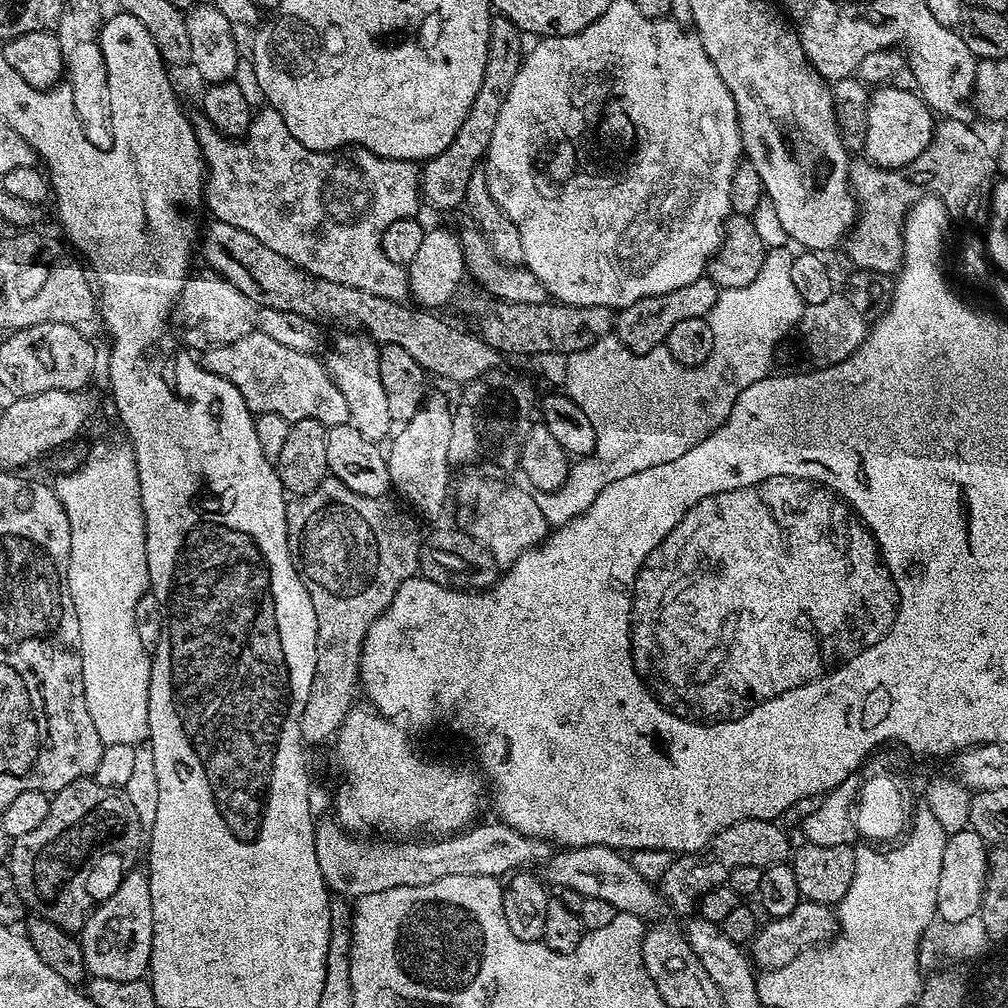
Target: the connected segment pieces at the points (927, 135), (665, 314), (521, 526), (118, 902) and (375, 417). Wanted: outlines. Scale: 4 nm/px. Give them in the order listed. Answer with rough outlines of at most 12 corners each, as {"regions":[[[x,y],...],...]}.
{"regions":[[[916,92],[868,97],[863,155],[901,168],[930,146],[934,113]],[[707,275],[690,286],[619,309],[614,335],[655,353],[686,318],[706,318],[720,289]],[[468,476],[456,520],[497,565],[550,531],[527,487]],[[127,873],[100,916],[97,980],[143,980],[152,953],[147,875]],[[363,331],[333,342],[326,367],[346,398],[348,419],[384,442],[381,345]]]}

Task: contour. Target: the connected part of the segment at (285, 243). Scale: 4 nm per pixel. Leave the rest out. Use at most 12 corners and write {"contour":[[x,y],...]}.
{"contour":[[270,106],[195,121],[206,208],[310,276],[400,301],[421,169],[315,152]]}

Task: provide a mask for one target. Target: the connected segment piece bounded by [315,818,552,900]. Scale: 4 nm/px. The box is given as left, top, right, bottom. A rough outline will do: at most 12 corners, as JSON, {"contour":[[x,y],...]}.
{"contour":[[508,824],[370,842],[315,825],[329,891],[360,899],[455,875],[547,861],[549,841]]}

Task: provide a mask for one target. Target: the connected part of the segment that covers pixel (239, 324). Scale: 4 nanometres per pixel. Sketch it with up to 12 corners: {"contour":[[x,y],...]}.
{"contour":[[215,274],[191,275],[178,297],[181,322],[209,343],[252,332],[257,305]]}

